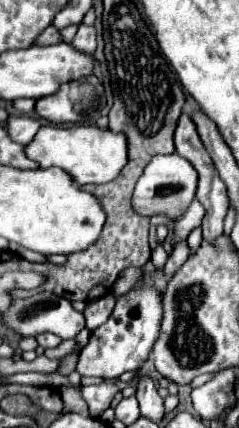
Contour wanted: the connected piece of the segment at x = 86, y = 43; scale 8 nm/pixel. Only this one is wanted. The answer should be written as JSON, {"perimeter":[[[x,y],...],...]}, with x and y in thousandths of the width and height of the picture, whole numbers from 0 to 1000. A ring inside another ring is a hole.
{"perimeter":[[[335,56],[335,65],[326,65],[310,93],[293,98],[293,107],[368,126],[368,131],[393,126],[393,117],[402,117],[402,70],[393,70],[393,61]]]}

